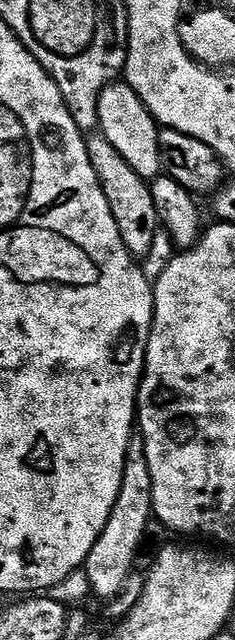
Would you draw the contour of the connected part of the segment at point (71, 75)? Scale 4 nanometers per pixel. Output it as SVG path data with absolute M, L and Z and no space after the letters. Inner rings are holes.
M99 23L96 26L95 37L90 47L84 53L77 56L67 57L57 55L56 52L49 51L44 44L36 39L32 25L26 26L26 32L17 32L16 37L31 54L41 63L47 74L54 79L55 85L61 91L63 101L67 104L67 109L73 115L74 126L83 133L93 133L98 130L99 125L99 95L104 86L114 82L117 74L115 71L122 68L122 56L112 55L109 52L111 41L111 27L107 23Z

